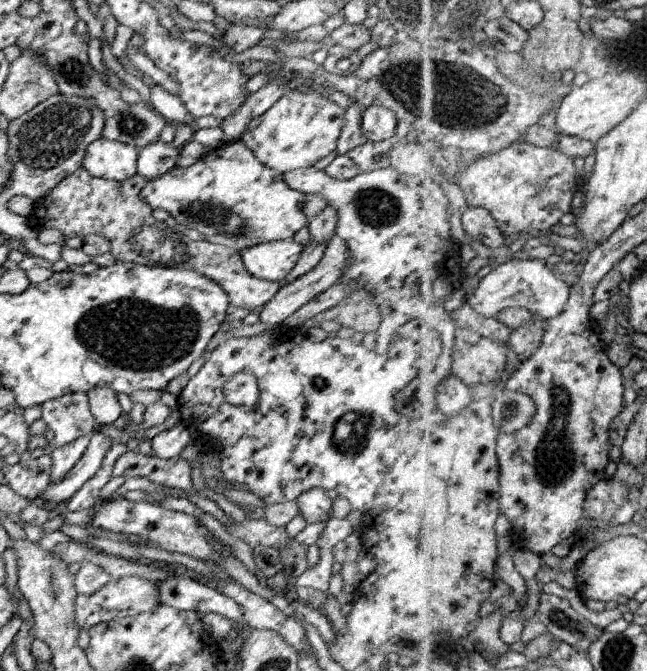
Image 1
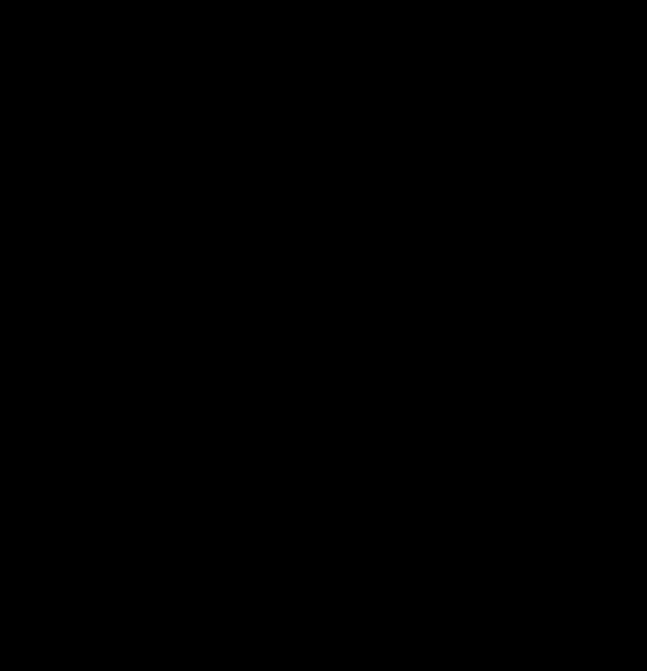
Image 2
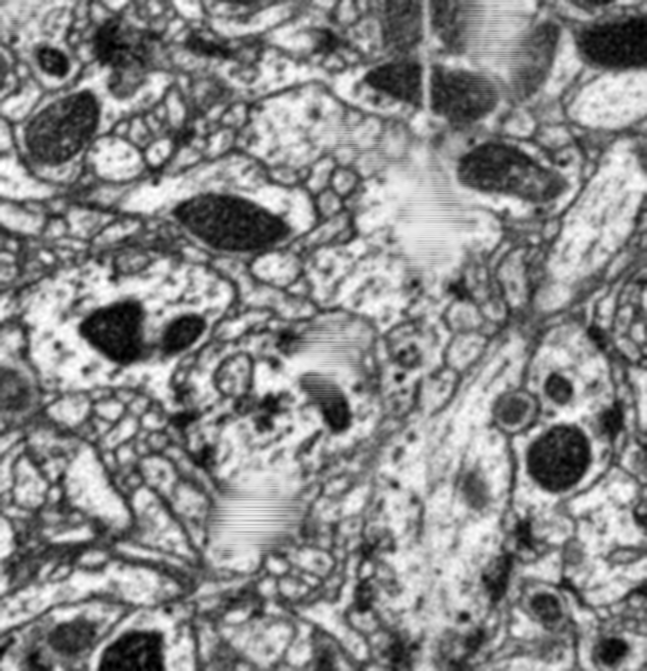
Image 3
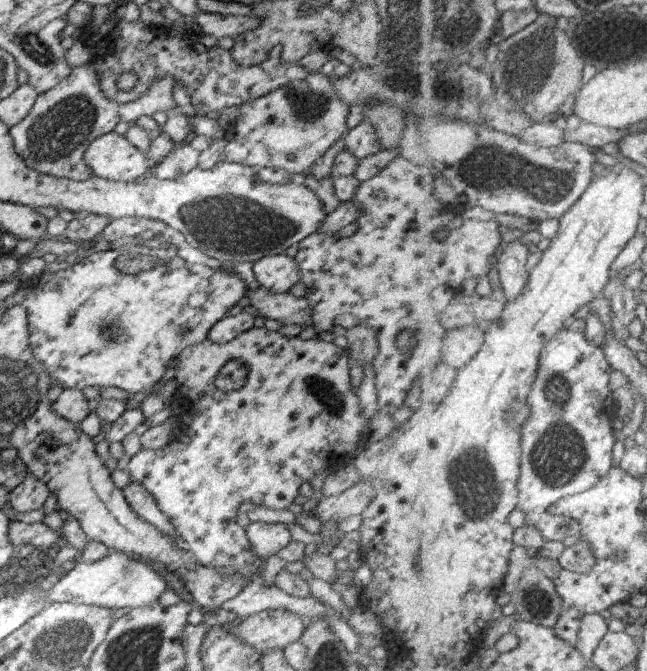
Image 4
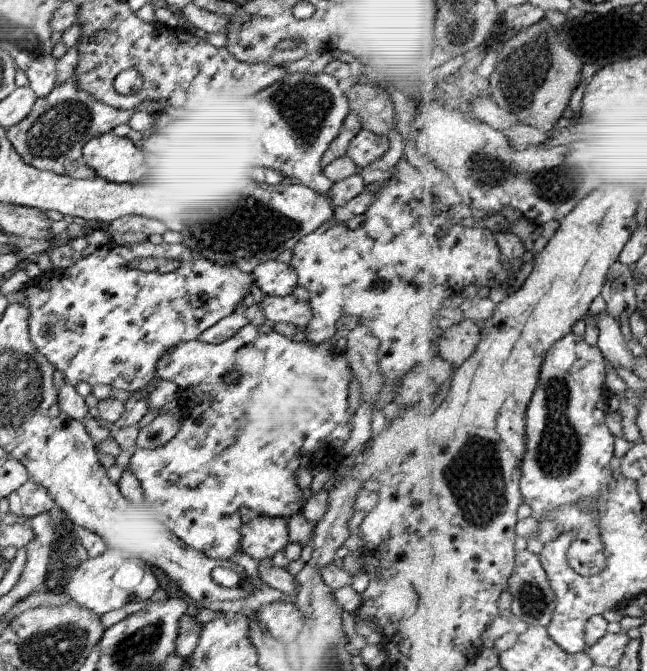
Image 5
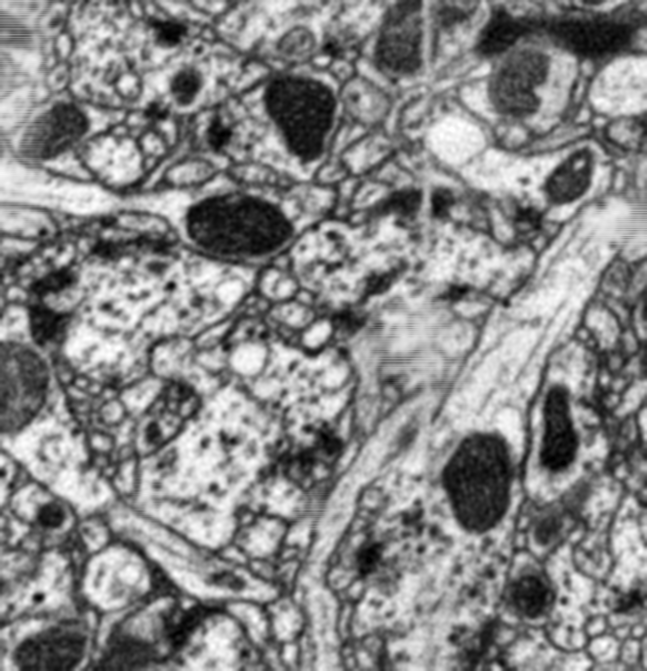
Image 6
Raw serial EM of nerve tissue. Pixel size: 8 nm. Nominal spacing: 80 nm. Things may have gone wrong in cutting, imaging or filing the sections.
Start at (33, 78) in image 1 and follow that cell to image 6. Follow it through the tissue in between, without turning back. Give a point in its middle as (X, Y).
(12, 110)

